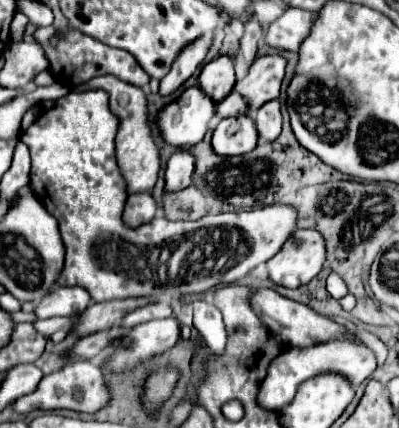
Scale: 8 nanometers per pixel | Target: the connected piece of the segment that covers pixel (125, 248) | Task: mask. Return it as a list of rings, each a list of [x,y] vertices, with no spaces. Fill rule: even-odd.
[[[72,90],[54,102],[36,104],[24,114],[20,140],[28,144],[32,156],[30,186],[34,186],[34,194],[42,198],[46,210],[58,220],[66,246],[66,262],[58,278],[60,286],[82,286],[90,292],[94,302],[202,294],[218,284],[232,284],[244,278],[250,268],[270,260],[294,232],[296,210],[277,204],[250,212],[208,214],[196,222],[172,222],[156,216],[152,222],[134,230],[126,228],[122,222],[126,184],[114,158],[116,132],[118,118],[110,112],[108,94],[104,90]]]

